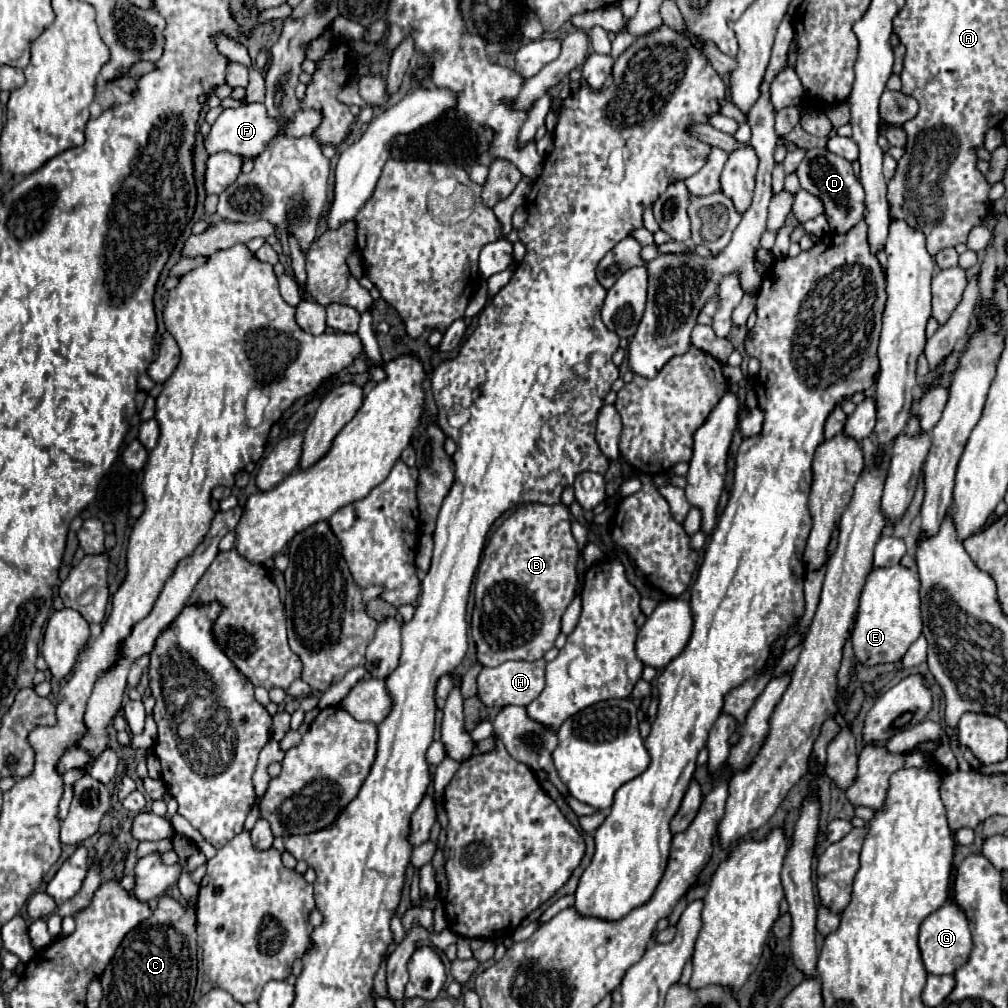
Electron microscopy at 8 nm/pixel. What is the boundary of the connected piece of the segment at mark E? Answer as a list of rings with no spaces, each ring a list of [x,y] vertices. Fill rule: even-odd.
[[[901,564],[891,568],[875,568],[863,586],[857,624],[851,636],[855,658],[863,666],[893,664],[901,660],[907,648],[921,634],[921,612],[919,612],[919,576],[915,570],[903,568]]]

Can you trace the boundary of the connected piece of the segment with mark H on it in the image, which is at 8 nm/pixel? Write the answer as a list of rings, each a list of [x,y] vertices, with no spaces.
[[[545,660],[535,662],[507,661],[495,668],[483,667],[477,678],[477,695],[487,706],[500,706],[515,704],[527,706],[543,690],[545,686]]]

